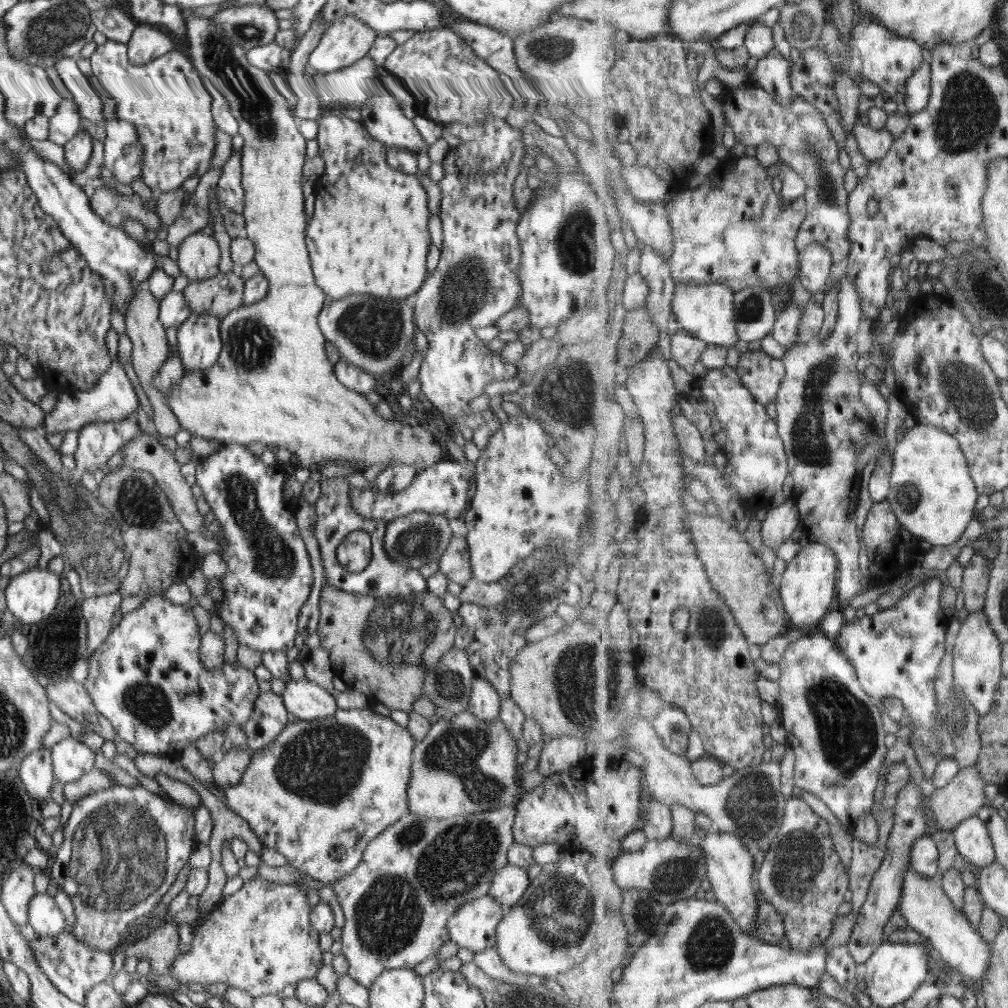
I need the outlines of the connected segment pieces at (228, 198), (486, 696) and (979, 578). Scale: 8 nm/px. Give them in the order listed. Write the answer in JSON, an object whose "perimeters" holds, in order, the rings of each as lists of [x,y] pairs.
{"perimeters":[[[[232,154],[223,164],[222,173],[217,183],[217,196],[221,206],[242,214],[245,194],[241,185],[240,154]]],[[[482,677],[472,679],[470,700],[467,709],[479,719],[490,722],[499,717],[500,695],[493,686]]],[[[978,552],[971,566],[968,567],[966,581],[962,586],[966,608],[970,613],[980,612],[987,606],[991,583],[989,581],[990,569],[986,561],[986,558]]]]}

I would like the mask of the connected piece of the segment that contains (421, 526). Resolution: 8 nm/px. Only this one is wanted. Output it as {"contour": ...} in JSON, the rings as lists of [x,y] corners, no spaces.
{"contour":[[[418,511],[388,522],[382,541],[387,555],[393,561],[419,569],[430,562],[437,562],[445,553],[450,539],[452,539],[452,528],[446,518],[438,516],[438,514],[426,514],[424,511]]]}

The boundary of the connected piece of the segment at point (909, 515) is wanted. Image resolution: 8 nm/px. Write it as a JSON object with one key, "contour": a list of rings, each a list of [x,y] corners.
{"contour":[[[915,425],[899,442],[893,456],[895,468],[889,500],[901,522],[934,546],[956,548],[970,526],[978,520],[978,502],[983,495],[974,480],[961,440],[936,425]]]}

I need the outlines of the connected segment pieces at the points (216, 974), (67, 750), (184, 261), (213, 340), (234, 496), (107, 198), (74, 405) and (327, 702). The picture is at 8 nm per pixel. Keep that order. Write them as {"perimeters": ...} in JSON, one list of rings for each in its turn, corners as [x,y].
{"perimeters":[[[[260,876],[246,880],[237,892],[198,919],[190,951],[176,957],[168,975],[180,984],[194,982],[210,986],[224,983],[228,988],[248,992],[253,998],[265,995],[276,995],[282,999],[295,997],[296,985],[302,980],[316,978],[322,967],[323,952],[319,948],[319,933],[312,926],[310,913],[306,891],[298,885],[283,878],[276,883]]],[[[66,738],[50,748],[53,775],[63,783],[71,783],[94,768],[95,754],[74,738]]],[[[196,232],[187,236],[175,254],[181,272],[190,281],[201,281],[216,276],[220,271],[218,264],[221,252],[213,236]]],[[[194,313],[177,328],[178,354],[186,372],[210,368],[222,350],[220,317]]],[[[221,444],[217,448],[217,453],[206,454],[206,457],[196,458],[197,465],[197,485],[202,488],[202,492],[206,502],[210,505],[210,524],[212,530],[209,535],[213,536],[216,541],[223,545],[224,551],[220,553],[222,558],[227,562],[228,569],[226,575],[222,577],[222,587],[224,588],[224,598],[222,602],[214,602],[214,606],[217,613],[222,618],[224,624],[227,624],[238,637],[240,645],[246,645],[254,650],[260,650],[260,652],[283,650],[287,651],[290,648],[294,648],[294,640],[296,640],[296,634],[298,630],[298,616],[300,616],[300,610],[302,606],[308,600],[313,587],[312,565],[310,565],[310,557],[308,551],[306,551],[306,545],[299,532],[296,523],[296,507],[294,502],[287,502],[284,495],[284,470],[279,466],[266,466],[264,462],[260,462],[258,456],[250,454],[248,447],[244,445],[224,445]]],[[[112,187],[99,188],[90,194],[89,202],[92,210],[112,227],[120,228],[124,219],[138,219],[147,226],[147,230],[162,229],[158,215],[144,209],[143,200],[137,193],[128,196]]],[[[127,333],[119,335],[118,358],[112,361],[109,369],[101,374],[98,382],[89,391],[64,392],[58,395],[58,400],[51,412],[45,415],[45,421],[40,429],[46,438],[56,433],[66,433],[68,430],[79,430],[86,423],[94,421],[119,421],[124,420],[130,413],[139,408],[140,403],[134,391],[134,386],[130,379],[126,377],[124,367],[121,362],[131,360],[133,342]]],[[[301,678],[286,682],[281,697],[290,716],[310,721],[332,716],[336,711],[334,696],[314,681]]]]}

